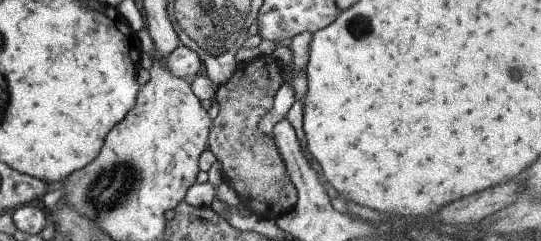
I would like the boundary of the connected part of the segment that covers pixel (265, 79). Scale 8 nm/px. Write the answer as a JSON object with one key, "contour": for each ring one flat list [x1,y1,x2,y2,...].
{"contour":[[271,56,237,64,228,81,216,88,214,101,218,104,218,114,207,138,208,150,221,164,221,180,237,196,252,200,254,214,272,221,289,212,297,200,272,136,258,131,258,122,272,109,273,97,281,86,280,72,281,66]]}

